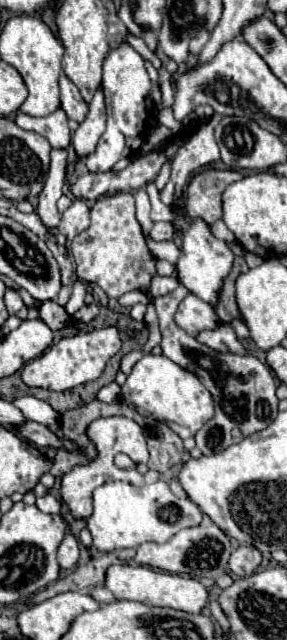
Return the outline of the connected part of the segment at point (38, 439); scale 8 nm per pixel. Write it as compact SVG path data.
M26 421L26 425L20 425L16 429L26 441L30 441L36 447L56 447L56 449L58 447L66 447L66 449L74 449L74 445L70 441L58 439L46 425L40 425L40 423L34 423L34 421Z

